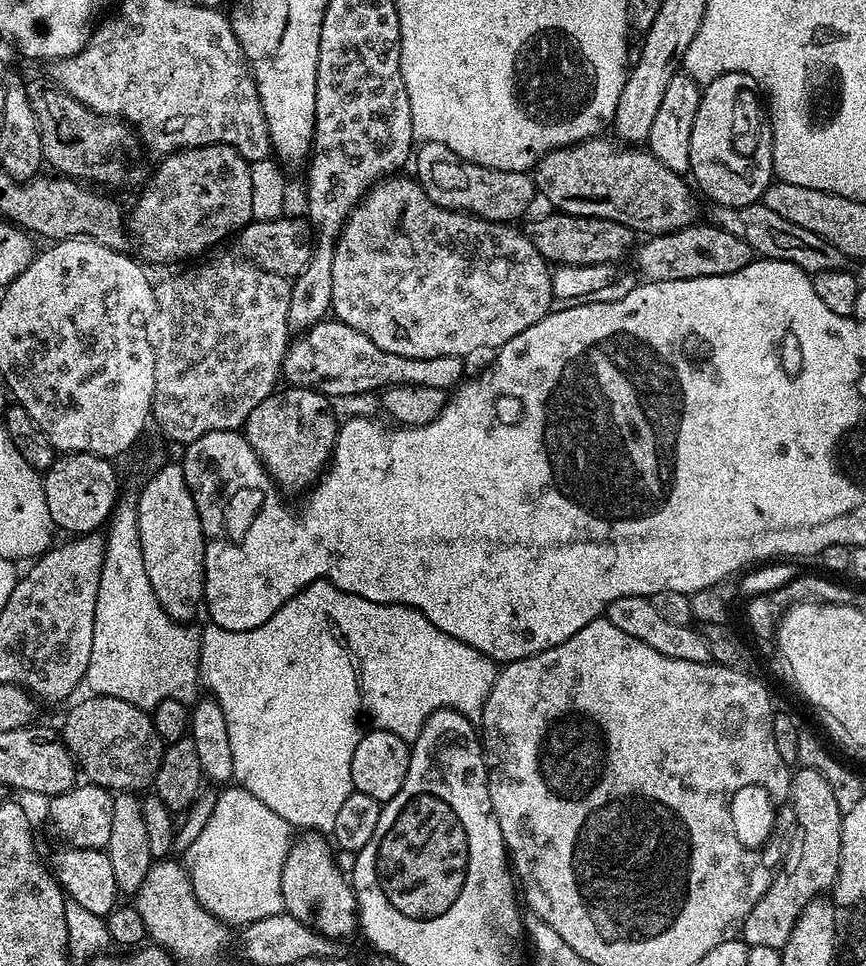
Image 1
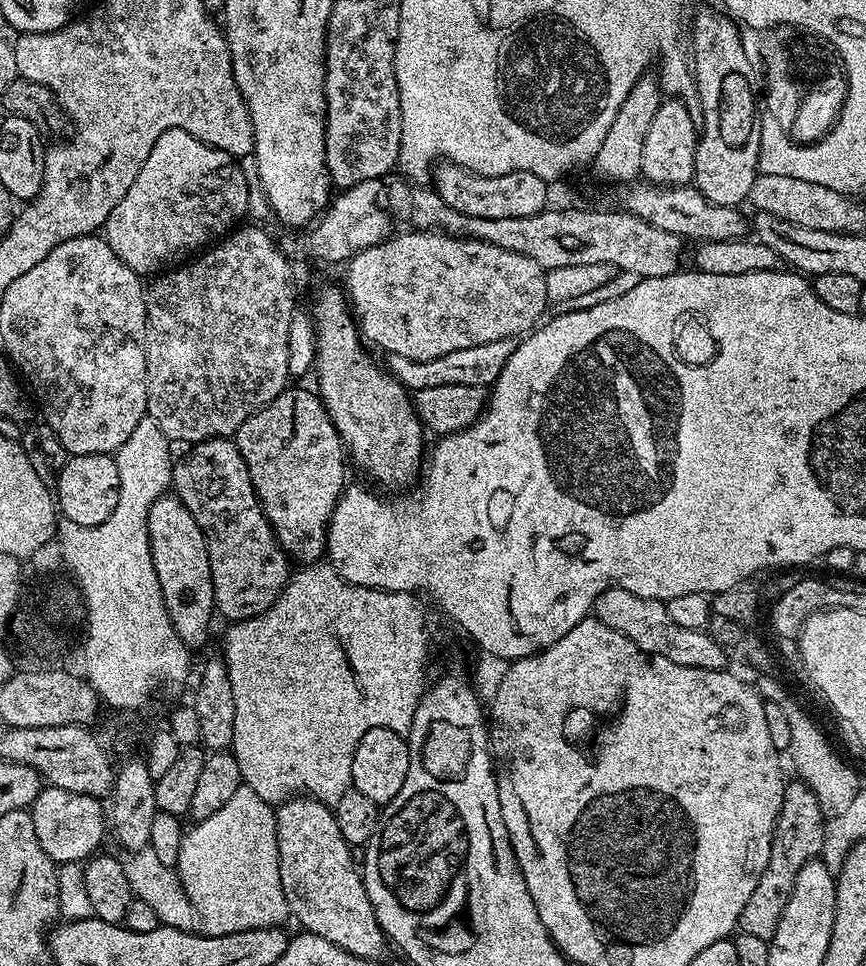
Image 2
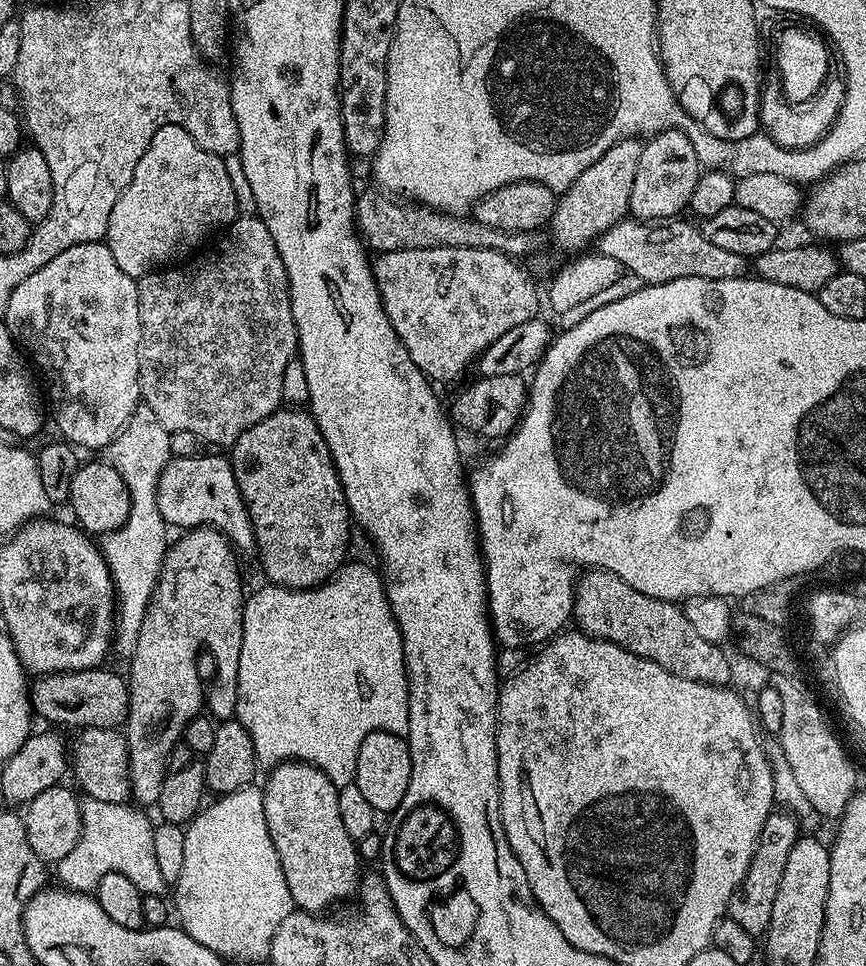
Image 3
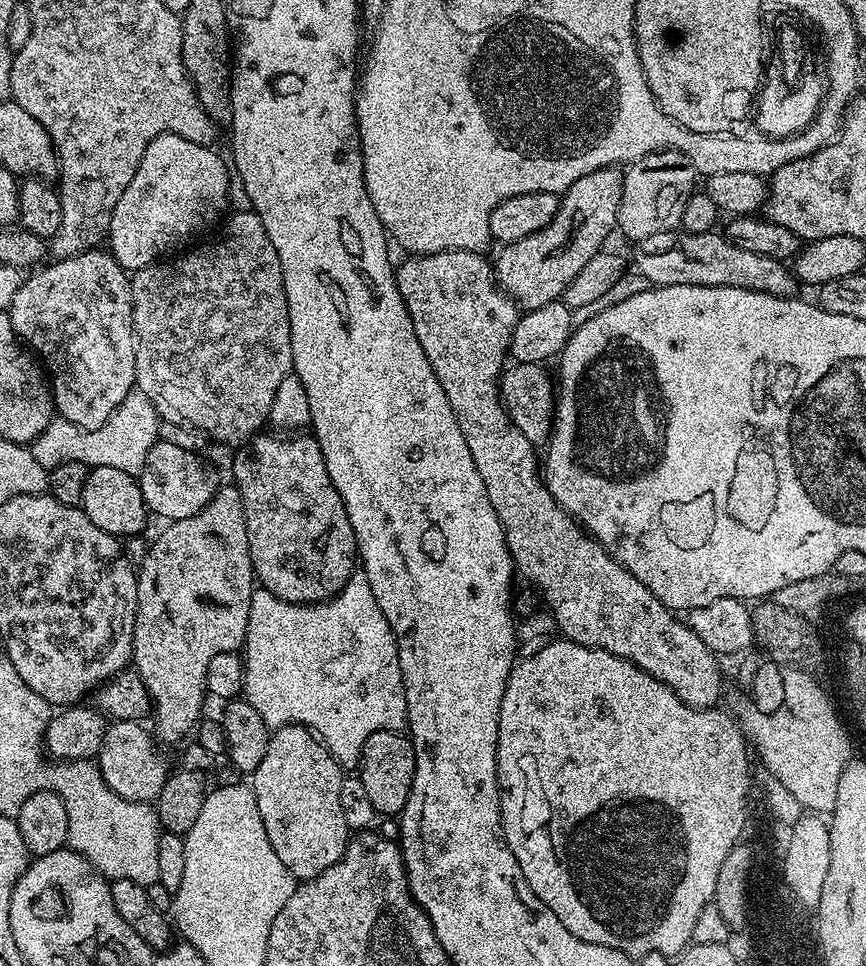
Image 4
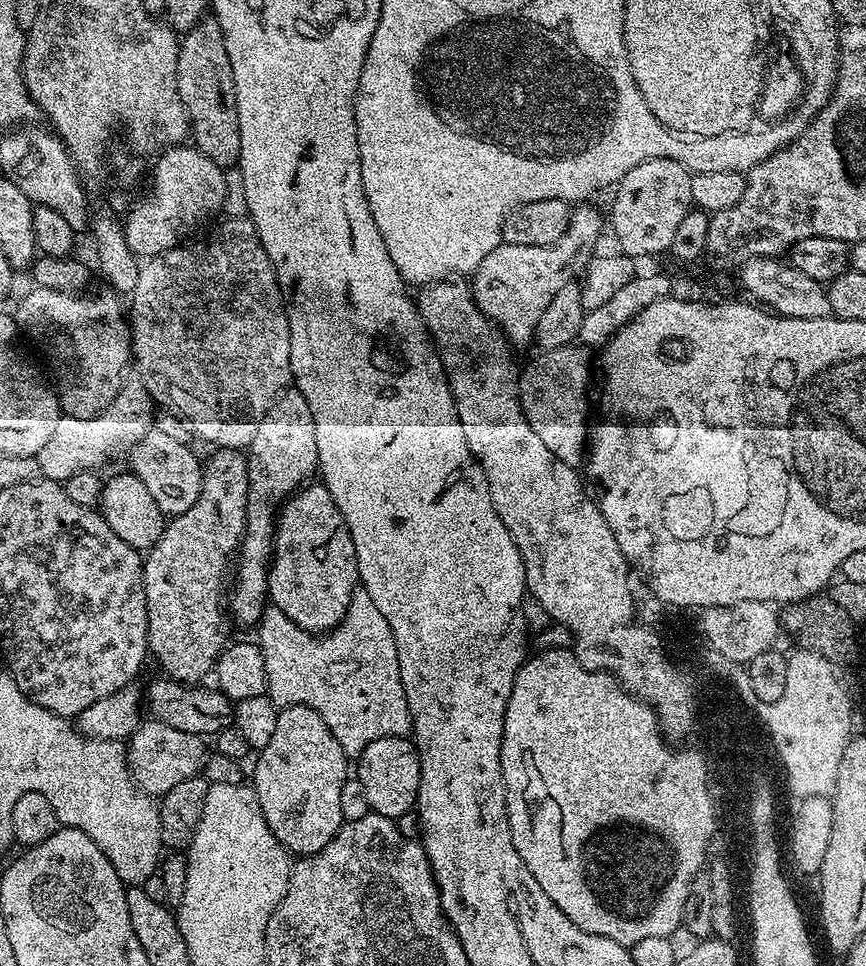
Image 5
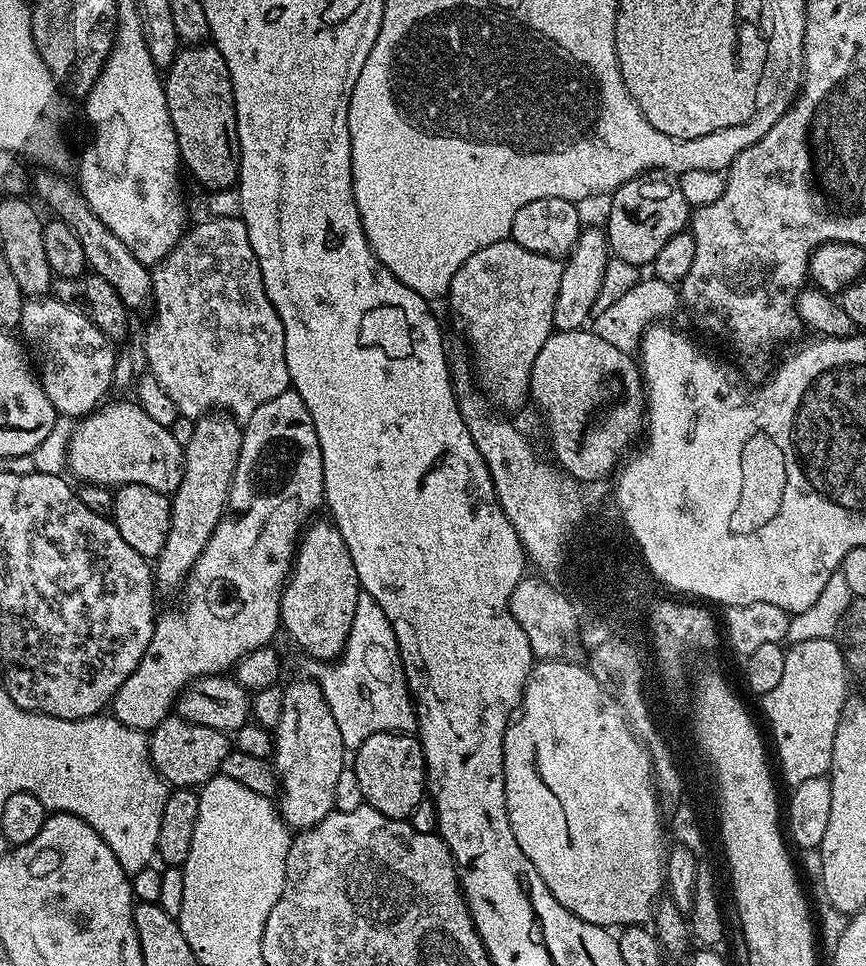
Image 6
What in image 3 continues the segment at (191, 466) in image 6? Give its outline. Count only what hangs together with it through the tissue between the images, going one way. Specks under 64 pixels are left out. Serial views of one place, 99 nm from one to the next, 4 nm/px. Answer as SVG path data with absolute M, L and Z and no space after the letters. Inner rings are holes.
M211 526L189 529L180 540L169 545L160 568L155 594L148 604L135 646L130 653L130 668L126 671L128 682L128 716L124 723L127 738L128 765L130 766L133 801L141 807L154 806L162 790L172 754L172 748L181 741L185 726L201 715L206 704L206 688L198 676L196 658L202 649L212 656L238 663L242 650L242 622L244 621L245 592L236 564L237 553L231 541Z

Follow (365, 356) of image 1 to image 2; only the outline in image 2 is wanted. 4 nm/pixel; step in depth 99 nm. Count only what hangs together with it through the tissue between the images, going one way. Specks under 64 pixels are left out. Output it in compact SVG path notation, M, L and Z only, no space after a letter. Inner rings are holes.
M515 339L482 342L478 346L466 346L466 350L450 350L450 354L442 354L442 358L429 360L389 355L386 367L399 384L413 393L426 390L426 386L478 386L487 389L502 374L504 363L508 361L516 345Z

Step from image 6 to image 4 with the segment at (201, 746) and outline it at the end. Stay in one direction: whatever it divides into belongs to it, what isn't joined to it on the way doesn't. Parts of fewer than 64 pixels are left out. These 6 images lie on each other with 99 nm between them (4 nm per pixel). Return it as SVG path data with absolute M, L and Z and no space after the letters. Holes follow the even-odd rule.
M112 720L98 753L98 767L106 786L114 790L118 798L139 804L155 801L170 775L167 758L156 749L158 744L153 733L144 727L138 720Z

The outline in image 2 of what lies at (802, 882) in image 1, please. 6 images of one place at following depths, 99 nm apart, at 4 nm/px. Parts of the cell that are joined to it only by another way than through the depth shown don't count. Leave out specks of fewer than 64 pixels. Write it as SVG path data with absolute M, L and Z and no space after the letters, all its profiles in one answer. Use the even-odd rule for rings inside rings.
M796 778L785 783L782 810L776 819L776 832L772 834L770 862L766 862L766 870L750 894L750 902L746 902L746 910L742 910L740 932L754 934L754 938L771 941L774 930L778 930L778 922L782 918L782 910L786 910L786 902L794 890L794 882L798 878L798 870L806 866L806 862L817 859L824 851L824 826L826 817L820 809L820 803L810 786Z

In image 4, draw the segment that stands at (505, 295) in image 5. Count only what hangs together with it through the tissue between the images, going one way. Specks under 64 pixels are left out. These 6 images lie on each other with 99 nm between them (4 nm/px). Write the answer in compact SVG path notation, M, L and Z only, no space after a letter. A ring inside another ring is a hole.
M616 166L594 170L594 174L578 178L578 182L560 196L558 214L554 214L550 226L499 249L500 257L494 260L496 279L521 309L541 308L561 299L578 270L607 245L604 243L608 235L616 228L623 185L624 172Z

